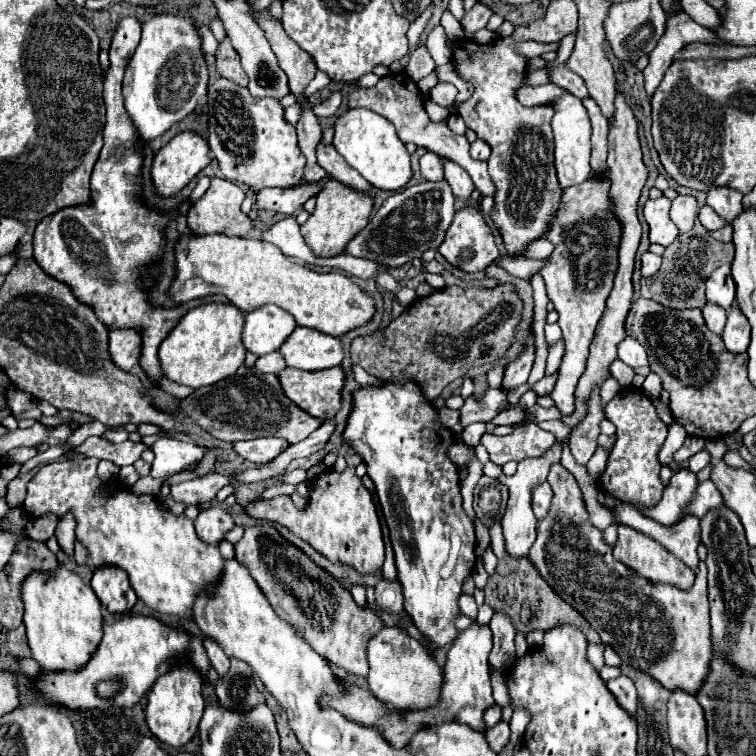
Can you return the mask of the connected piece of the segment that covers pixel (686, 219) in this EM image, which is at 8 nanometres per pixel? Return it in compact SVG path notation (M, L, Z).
M678 195L678 197L672 201L670 219L674 221L674 225L676 225L682 233L688 231L688 229L692 229L694 219L696 219L696 213L698 213L698 205L696 205L696 199L694 199L694 197Z

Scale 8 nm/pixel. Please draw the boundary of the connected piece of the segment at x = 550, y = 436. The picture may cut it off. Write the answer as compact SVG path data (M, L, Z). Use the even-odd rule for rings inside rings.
M520 423L516 429L506 436L496 436L486 433L480 443L488 449L490 461L496 465L508 463L512 459L526 459L526 457L542 457L554 443L554 433L542 431L534 423Z

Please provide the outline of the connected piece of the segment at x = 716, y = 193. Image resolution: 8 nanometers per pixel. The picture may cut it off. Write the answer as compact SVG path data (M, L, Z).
M712 189L706 201L724 223L732 223L742 213L742 197L740 193L732 193L732 189Z

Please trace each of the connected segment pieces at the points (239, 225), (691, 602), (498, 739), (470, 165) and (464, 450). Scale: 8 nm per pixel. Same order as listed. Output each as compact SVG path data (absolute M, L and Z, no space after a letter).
M212 179L212 185L208 187L208 191L190 207L188 211L188 229L194 233L194 235L212 235L212 233L224 233L224 235L230 235L230 237L246 237L248 231L254 227L252 219L248 219L248 215L244 215L240 211L240 205L242 205L242 195L244 191L232 183L232 181L226 181L226 179Z
M554 463L547 482L554 497L548 515L536 523L538 537L528 553L528 561L554 593L598 631L602 643L610 645L620 655L622 663L656 677L668 691L682 689L686 693L696 693L704 677L708 677L708 661L712 657L705 562L700 561L696 581L688 591L678 591L674 585L652 583L640 577L612 557L602 531L588 519L582 491L574 475L560 463Z
M500 721L496 723L492 729L486 731L486 737L488 737L488 743L492 745L492 749L496 753L500 753L504 749L504 745L508 745L508 739L510 739L510 727L506 721Z
M390 73L386 77L382 77L374 87L368 87L368 89L358 89L358 91L352 91L346 99L348 107L350 109L370 109L382 117L386 117L394 127L396 127L396 133L398 137L408 143L416 143L418 147L426 147L428 151L434 151L454 163L458 163L470 177L472 181L476 181L476 189L482 193L482 195L494 195L494 185L492 185L492 179L488 175L488 165L484 161L474 161L470 155L468 155L468 149L470 149L470 143L466 141L466 137L458 137L454 135L450 129L448 129L448 123L446 121L432 121L426 111L422 109L422 95L416 87L414 81L410 81L410 77L406 73Z
M454 443L448 447L448 459L456 461L458 467L466 465L466 461L474 455L474 447L468 447L468 445L462 445L462 443Z

